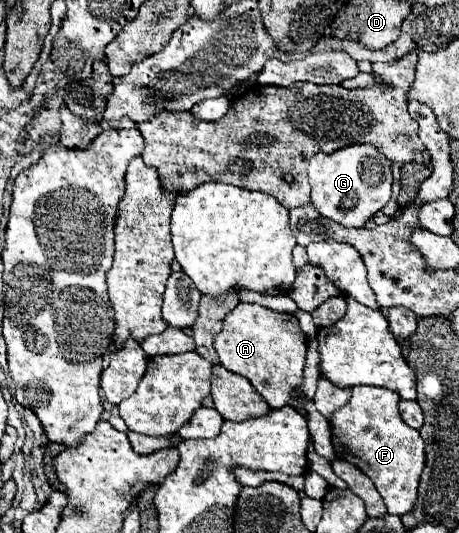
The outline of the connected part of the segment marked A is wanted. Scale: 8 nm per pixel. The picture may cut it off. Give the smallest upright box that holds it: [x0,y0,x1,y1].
[215,304,307,408]

